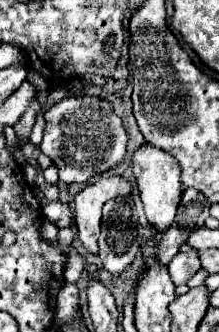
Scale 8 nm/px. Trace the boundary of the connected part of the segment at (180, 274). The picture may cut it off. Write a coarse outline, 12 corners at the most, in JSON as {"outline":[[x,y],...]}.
{"outline":[[197,251],[175,255],[167,267],[183,285],[201,269]]}

